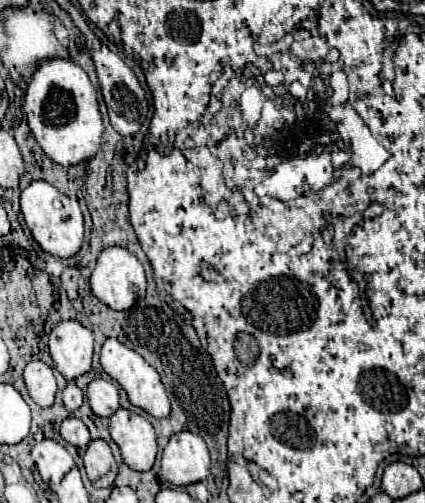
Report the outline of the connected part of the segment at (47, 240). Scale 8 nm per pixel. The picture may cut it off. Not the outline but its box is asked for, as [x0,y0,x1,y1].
[20,182,84,258]

